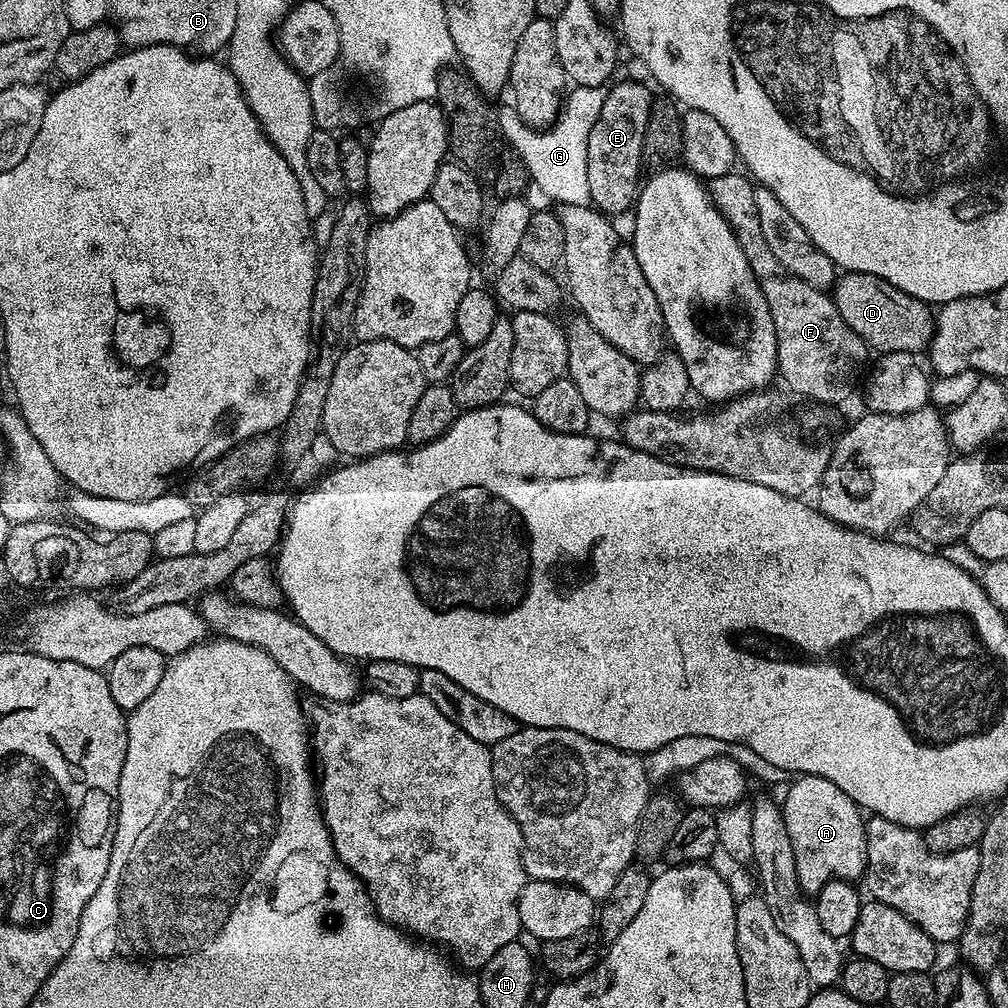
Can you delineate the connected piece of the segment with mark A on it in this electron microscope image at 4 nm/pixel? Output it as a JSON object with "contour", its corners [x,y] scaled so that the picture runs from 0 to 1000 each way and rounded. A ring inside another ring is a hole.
{"contour":[[[794,770],[782,778],[776,805],[792,863],[794,881],[808,887],[824,873],[852,874],[857,867],[859,851],[858,807],[827,776],[811,770]]]}

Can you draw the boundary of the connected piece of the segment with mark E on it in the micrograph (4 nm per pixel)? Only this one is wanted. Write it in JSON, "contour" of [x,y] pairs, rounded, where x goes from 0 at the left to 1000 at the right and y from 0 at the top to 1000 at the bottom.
{"contour":[[[619,79],[616,83],[610,83],[608,82],[602,88],[597,109],[594,110],[592,120],[585,128],[581,148],[581,176],[584,182],[585,202],[603,216],[610,216],[609,214],[621,209],[622,206],[624,209],[633,193],[633,188],[637,182],[635,162],[640,162],[641,159],[639,154],[641,121],[645,121],[645,109],[649,102],[649,95],[646,95],[637,84],[630,83],[627,79]]]}

